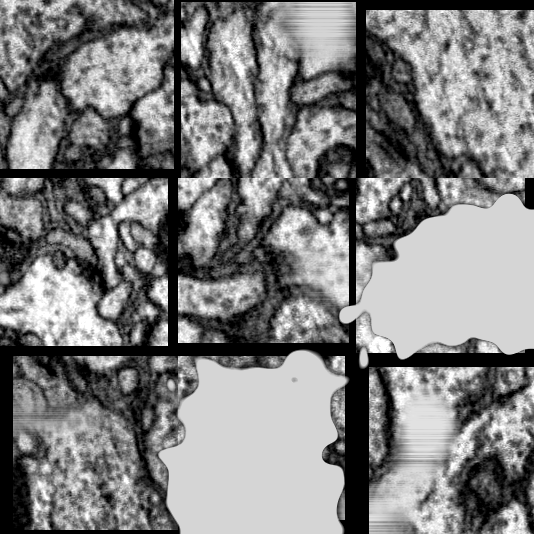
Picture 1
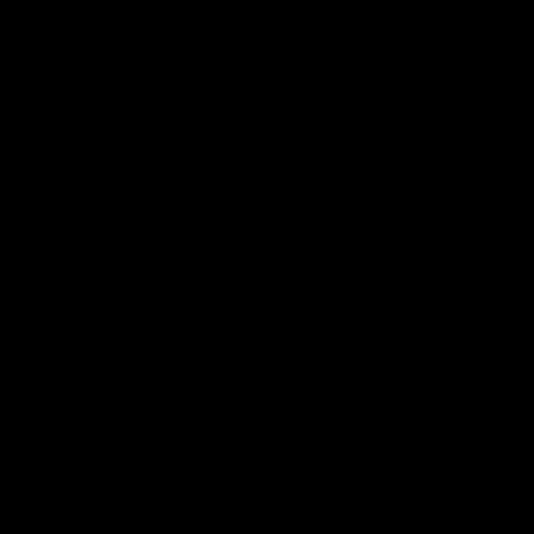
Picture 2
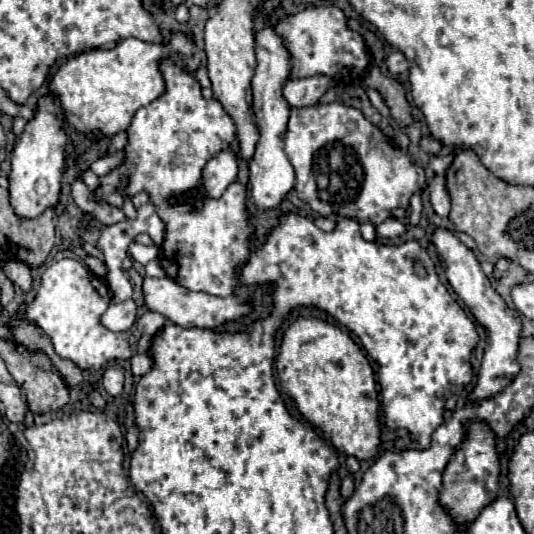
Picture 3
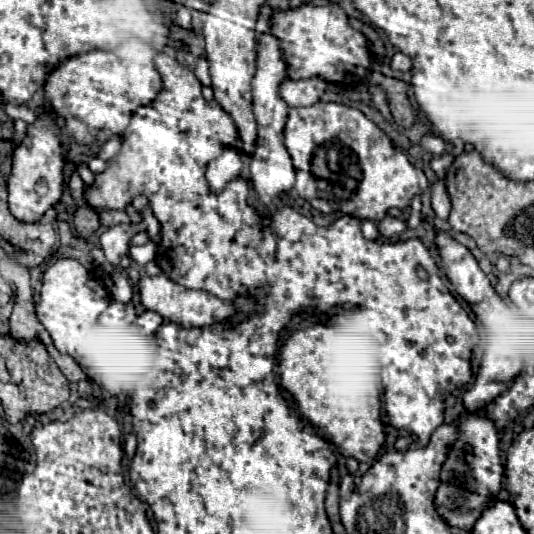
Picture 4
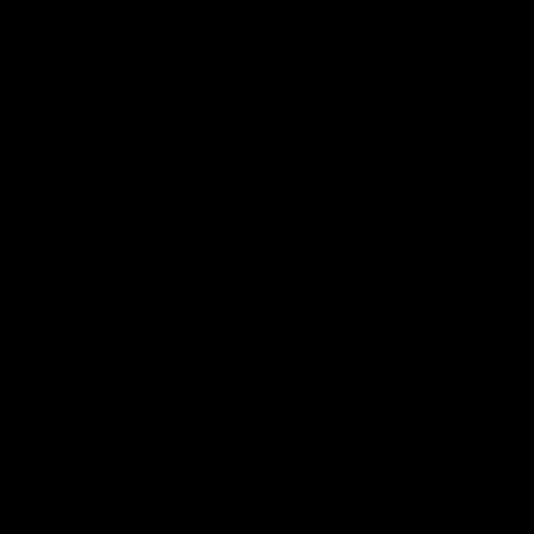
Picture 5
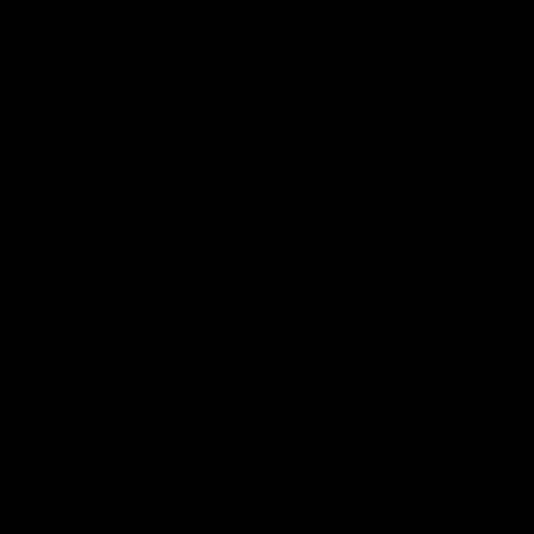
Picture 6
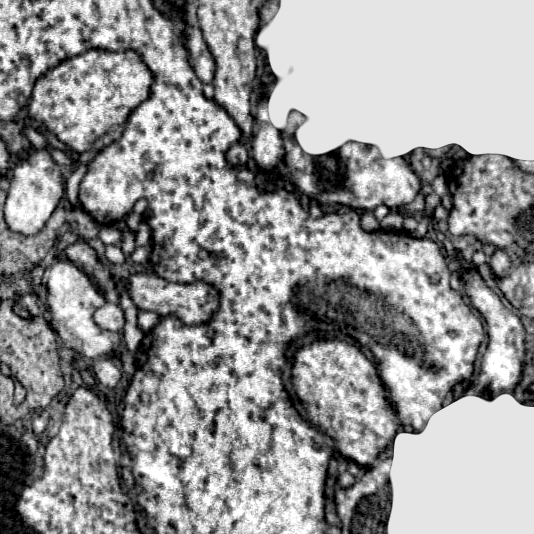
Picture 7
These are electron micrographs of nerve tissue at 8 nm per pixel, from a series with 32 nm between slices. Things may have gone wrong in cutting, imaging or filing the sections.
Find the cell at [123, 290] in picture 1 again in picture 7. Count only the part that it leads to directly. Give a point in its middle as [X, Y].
[110, 317]

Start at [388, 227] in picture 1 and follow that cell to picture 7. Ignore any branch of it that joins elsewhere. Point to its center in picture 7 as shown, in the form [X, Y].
[393, 220]

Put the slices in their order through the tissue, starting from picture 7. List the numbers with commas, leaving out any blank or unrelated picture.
7, 4, 3, 1

